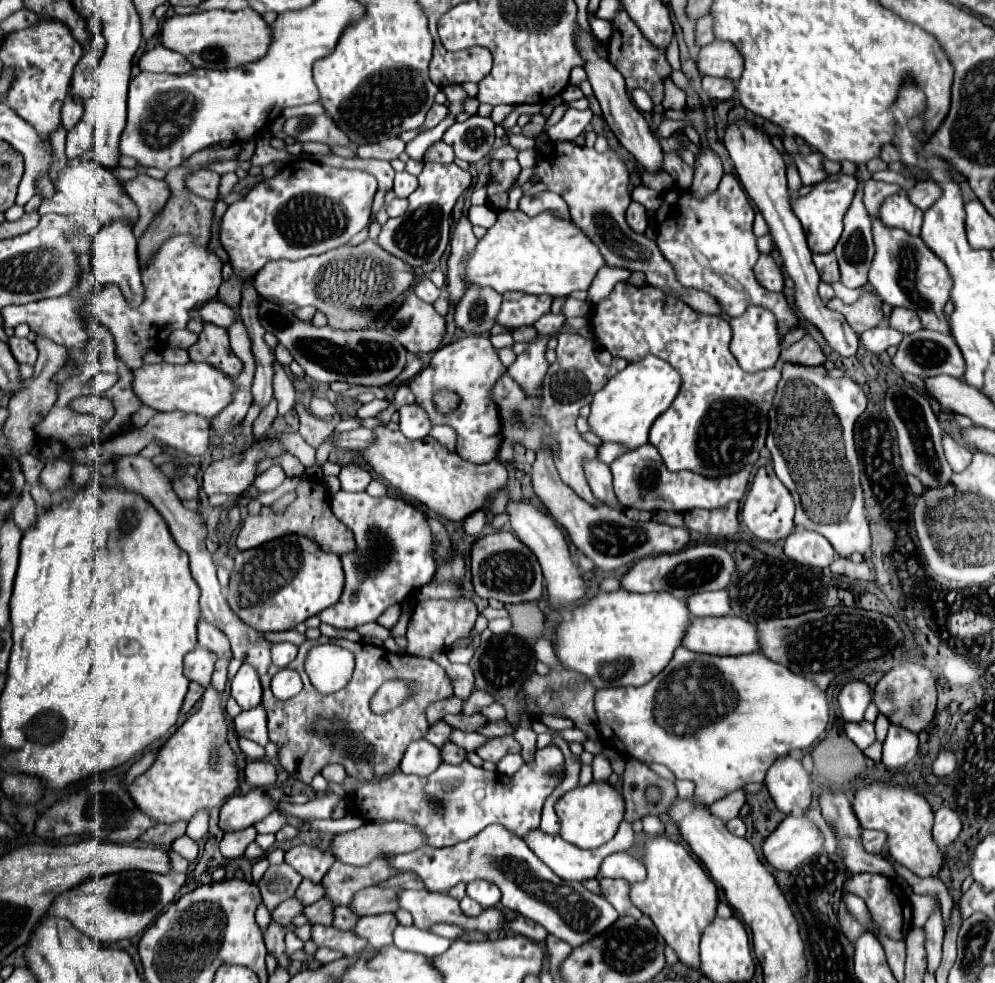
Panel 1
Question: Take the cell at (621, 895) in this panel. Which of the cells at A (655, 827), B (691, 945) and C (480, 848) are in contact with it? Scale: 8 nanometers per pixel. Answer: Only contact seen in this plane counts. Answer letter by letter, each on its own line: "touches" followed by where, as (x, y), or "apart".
A: apart
B: touches (632, 901)
C: touches (611, 904)

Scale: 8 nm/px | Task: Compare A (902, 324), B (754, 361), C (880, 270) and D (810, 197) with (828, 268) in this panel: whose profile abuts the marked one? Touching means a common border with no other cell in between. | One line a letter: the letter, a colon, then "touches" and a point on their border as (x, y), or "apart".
A: apart
B: apart
C: apart
D: touches (822, 252)

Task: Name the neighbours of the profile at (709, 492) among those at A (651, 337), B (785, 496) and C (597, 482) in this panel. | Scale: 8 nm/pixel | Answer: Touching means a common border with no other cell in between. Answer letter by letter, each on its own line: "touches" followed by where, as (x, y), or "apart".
A: touches (690, 470)
B: touches (748, 487)
C: touches (612, 486)

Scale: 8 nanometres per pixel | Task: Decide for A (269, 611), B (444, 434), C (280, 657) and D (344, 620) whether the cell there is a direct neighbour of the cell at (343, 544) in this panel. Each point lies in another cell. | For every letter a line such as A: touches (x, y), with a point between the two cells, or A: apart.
A: touches (290, 534)
B: apart
C: apart
D: touches (344, 525)

